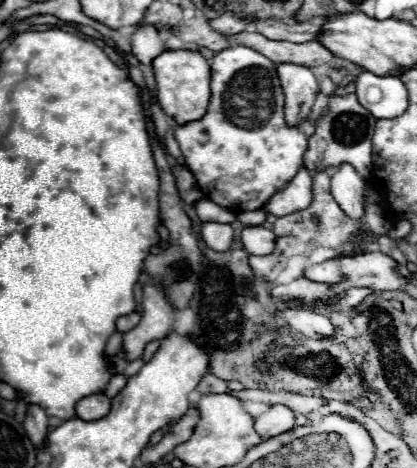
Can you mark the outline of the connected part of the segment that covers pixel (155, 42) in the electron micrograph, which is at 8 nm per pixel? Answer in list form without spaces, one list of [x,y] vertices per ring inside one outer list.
[[[138,27],[132,35],[132,53],[142,65],[150,65],[162,53],[162,41],[154,27]]]

